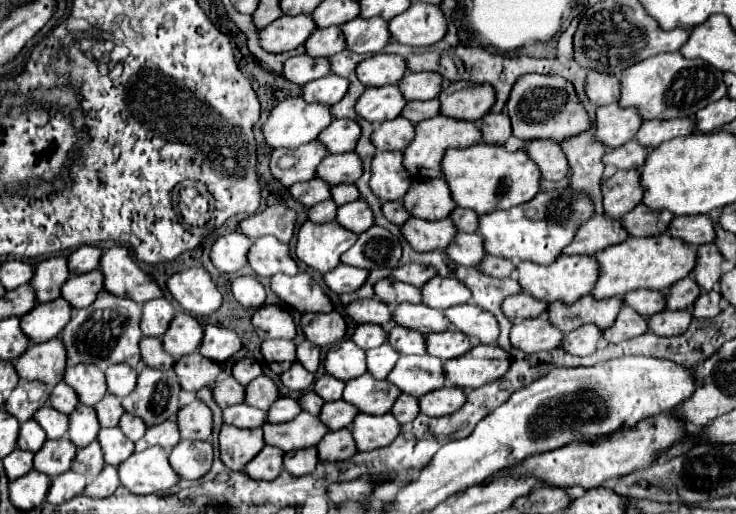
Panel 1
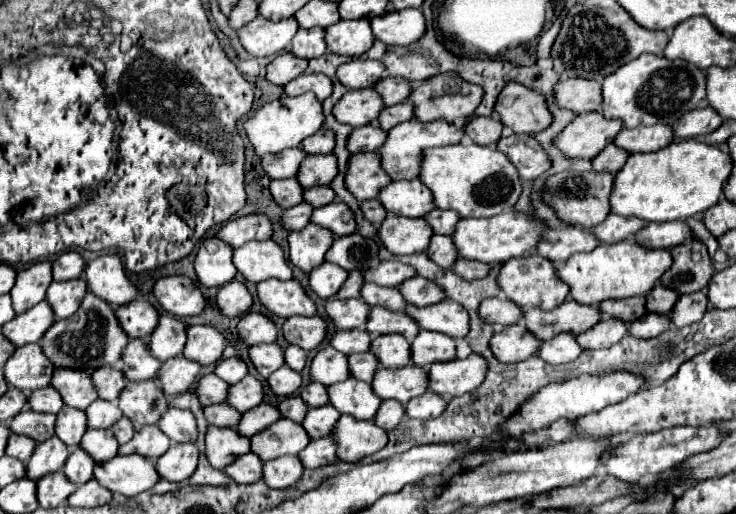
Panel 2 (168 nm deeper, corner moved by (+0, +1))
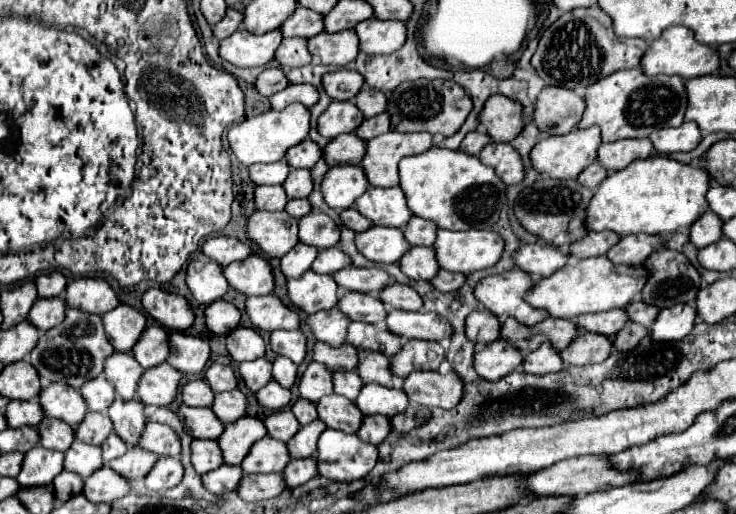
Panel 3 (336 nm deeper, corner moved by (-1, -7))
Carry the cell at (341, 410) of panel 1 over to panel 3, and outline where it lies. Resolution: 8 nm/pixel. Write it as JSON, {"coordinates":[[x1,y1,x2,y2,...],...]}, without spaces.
{"coordinates":[[313,420,307,426,301,426,299,432,287,442,289,452,293,452,293,458,305,458,317,452,317,440,321,436,321,432,327,426,323,424,323,420]]}

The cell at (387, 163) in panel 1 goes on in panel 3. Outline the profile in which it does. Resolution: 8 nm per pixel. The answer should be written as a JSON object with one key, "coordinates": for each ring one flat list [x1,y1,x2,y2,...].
{"coordinates":[[339,164,333,166,323,180,323,198,331,208,351,208,355,200,369,188,369,180,365,176,363,166]]}

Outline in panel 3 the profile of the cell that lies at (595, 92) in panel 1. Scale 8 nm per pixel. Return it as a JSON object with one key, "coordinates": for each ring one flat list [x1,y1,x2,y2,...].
{"coordinates":[[547,86,537,96,535,124,545,136,571,132,581,122,585,106,583,96,569,92,567,88]]}

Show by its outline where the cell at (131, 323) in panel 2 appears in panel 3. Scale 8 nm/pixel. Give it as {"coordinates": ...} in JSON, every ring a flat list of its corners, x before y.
{"coordinates":[[119,304,115,310,103,314,103,324,113,348,119,352,131,352,147,326,147,318,139,310]]}

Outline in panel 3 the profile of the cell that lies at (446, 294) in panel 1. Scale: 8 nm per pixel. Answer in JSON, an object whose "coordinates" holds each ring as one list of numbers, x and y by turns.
{"coordinates":[[399,282,389,284,389,286,381,292,381,300,383,300,383,304,387,304,387,306,391,306,391,308,411,310,411,312,421,310,421,308,413,308,413,306,421,306,421,304,423,304,423,300,421,300,421,296,417,294,417,290,413,290,411,286,399,284]]}

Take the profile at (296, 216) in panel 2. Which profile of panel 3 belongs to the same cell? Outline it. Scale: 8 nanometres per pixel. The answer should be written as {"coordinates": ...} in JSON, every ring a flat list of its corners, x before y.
{"coordinates":[[257,210,247,224,249,240,257,242,261,250,271,258,281,258,297,242,297,218,287,212,261,212]]}

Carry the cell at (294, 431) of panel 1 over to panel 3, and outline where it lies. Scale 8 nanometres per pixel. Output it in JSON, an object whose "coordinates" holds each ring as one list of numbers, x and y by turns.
{"coordinates":[[265,436,253,444,249,454,243,458,241,468,245,474,283,472,285,466,289,464,289,460,291,460,291,454,289,454,287,444,279,442,271,436]]}

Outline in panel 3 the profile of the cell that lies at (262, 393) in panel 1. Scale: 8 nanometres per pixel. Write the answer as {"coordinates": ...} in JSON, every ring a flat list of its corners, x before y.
{"coordinates":[[237,388,231,392,221,392,215,396,213,412,225,422,235,422,247,414,247,396]]}

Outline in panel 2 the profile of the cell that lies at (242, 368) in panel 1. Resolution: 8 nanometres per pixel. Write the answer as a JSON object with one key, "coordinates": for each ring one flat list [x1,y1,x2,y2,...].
{"coordinates":[[234,356,234,358,220,360,216,364,216,368,214,368,214,374,220,376,228,384,236,384,236,382,240,382,248,374,248,368,246,368,246,364,244,364,242,358]]}

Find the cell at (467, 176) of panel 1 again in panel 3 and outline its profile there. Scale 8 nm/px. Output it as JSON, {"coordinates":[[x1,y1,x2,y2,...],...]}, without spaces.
{"coordinates":[[433,146,429,152,405,156,399,162,399,178,409,210,447,230,491,228,499,220,501,208,507,204,507,186,495,170,481,164,477,156,469,156,461,150]]}

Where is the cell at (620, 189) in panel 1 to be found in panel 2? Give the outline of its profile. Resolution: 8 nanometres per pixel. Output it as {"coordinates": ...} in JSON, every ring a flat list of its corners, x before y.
{"coordinates":[[566,170,566,172,550,176,544,182,542,200,544,200,544,204,548,204,556,212,556,216,564,224,590,230,608,216,608,212,610,212,610,206,608,206,610,192,612,192,612,174,608,174,608,172]]}

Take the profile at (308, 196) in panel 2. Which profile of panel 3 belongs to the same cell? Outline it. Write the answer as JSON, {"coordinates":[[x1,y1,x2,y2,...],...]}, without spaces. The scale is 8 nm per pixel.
{"coordinates":[[305,198,305,200,289,200,287,208,285,208,293,218,303,218,311,212,311,202]]}

